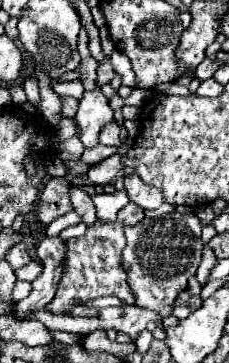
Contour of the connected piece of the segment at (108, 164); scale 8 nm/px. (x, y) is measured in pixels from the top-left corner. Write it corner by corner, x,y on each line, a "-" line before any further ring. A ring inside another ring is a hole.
111,155
109,159
89,167
87,175
89,175
89,181
93,185
109,185
117,175
121,175
123,171
123,161
121,161
121,155

